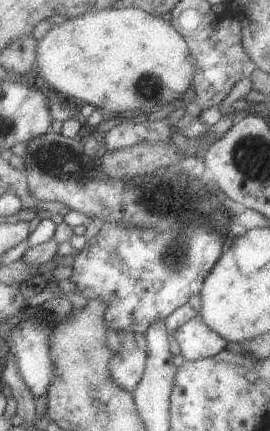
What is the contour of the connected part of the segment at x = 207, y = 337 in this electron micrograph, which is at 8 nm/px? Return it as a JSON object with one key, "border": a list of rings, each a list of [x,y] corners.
{"border":[[[197,315],[173,334],[181,349],[181,355],[190,361],[214,357],[228,347],[228,342],[213,331],[201,315]]]}

